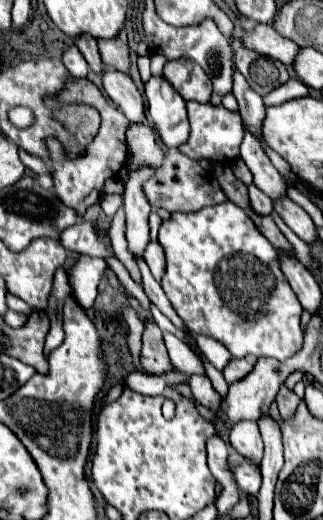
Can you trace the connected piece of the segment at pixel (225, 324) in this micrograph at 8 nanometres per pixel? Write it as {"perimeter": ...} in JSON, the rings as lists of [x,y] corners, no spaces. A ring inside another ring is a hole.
{"perimeter":[[[227,200],[203,208],[201,212],[171,212],[171,218],[163,220],[159,228],[159,244],[167,254],[167,268],[161,286],[193,334],[215,338],[235,358],[253,354],[287,360],[303,348],[301,304],[277,264],[275,248],[237,204]]]}

